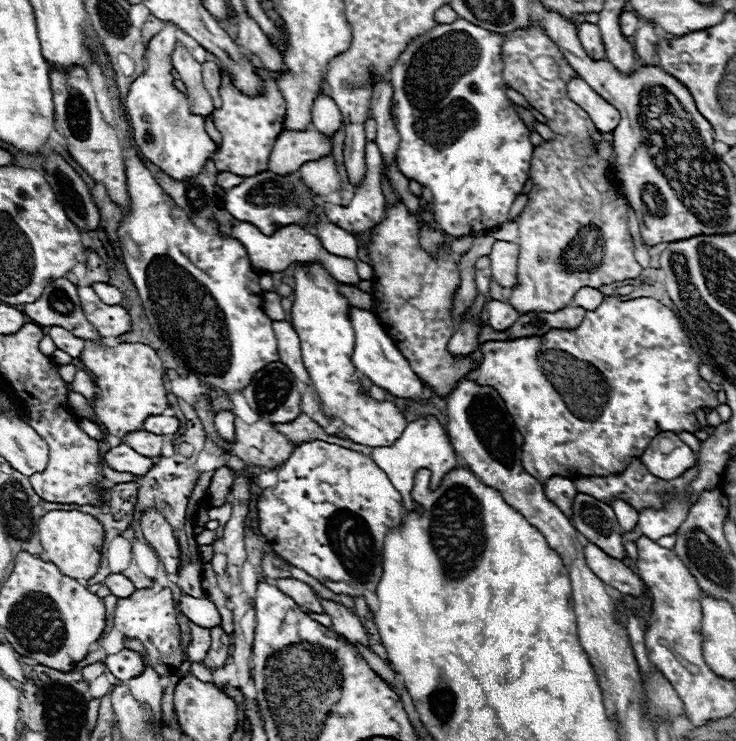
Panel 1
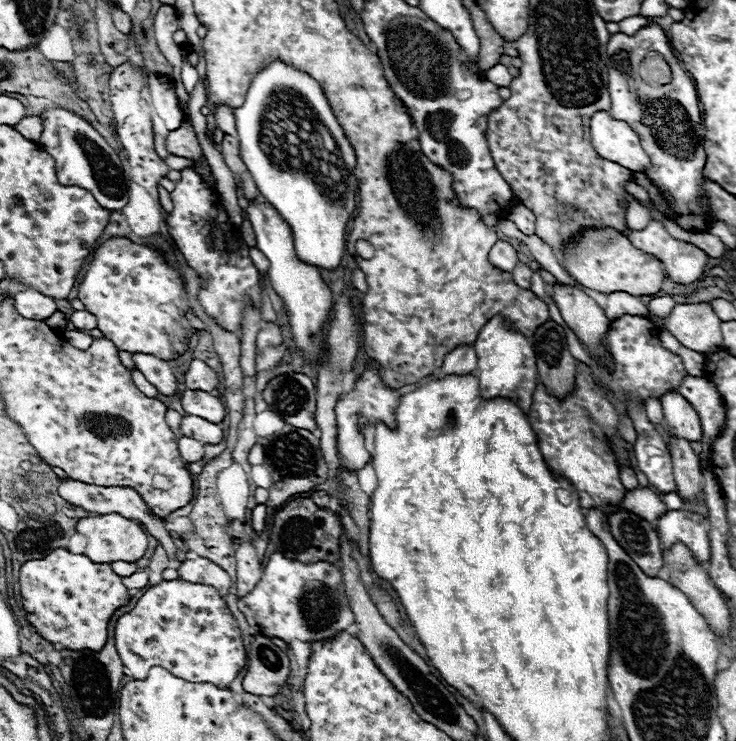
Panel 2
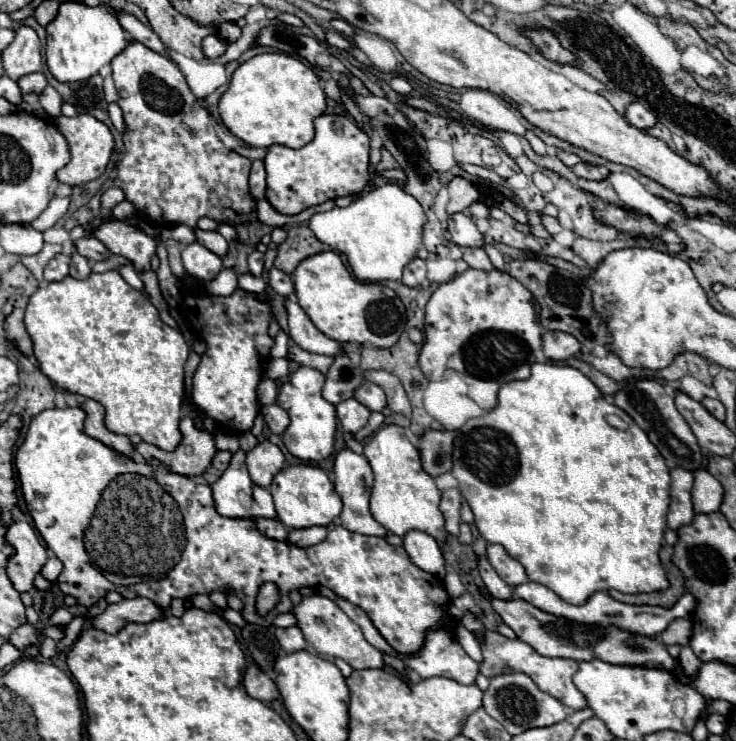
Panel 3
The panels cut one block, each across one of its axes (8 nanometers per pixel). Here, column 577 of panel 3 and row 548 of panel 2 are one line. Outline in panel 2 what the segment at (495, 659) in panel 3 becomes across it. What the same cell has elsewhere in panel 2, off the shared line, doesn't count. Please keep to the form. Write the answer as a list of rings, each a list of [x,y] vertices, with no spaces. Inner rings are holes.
[[[670,510],[658,518],[658,536],[662,542],[662,550],[672,548],[676,542],[682,542],[690,548],[692,556],[698,564],[710,562],[710,542],[706,522],[700,522],[702,516],[684,510]]]

